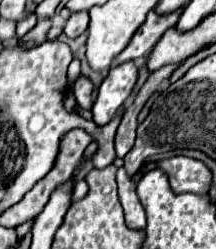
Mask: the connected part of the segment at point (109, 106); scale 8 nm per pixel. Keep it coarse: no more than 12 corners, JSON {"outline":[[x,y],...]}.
{"outline":[[134,61],[108,71],[92,105],[92,119],[106,125],[132,93]]}

